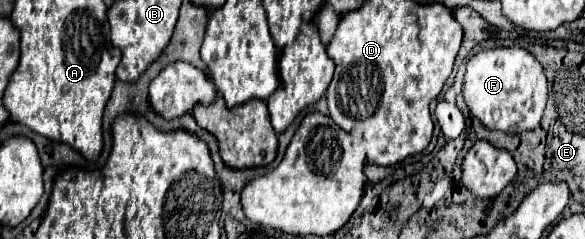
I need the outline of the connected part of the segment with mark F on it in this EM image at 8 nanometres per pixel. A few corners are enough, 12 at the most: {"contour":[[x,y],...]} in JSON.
{"contour":[[523,47],[475,53],[463,99],[487,127],[535,129],[547,101]]}

